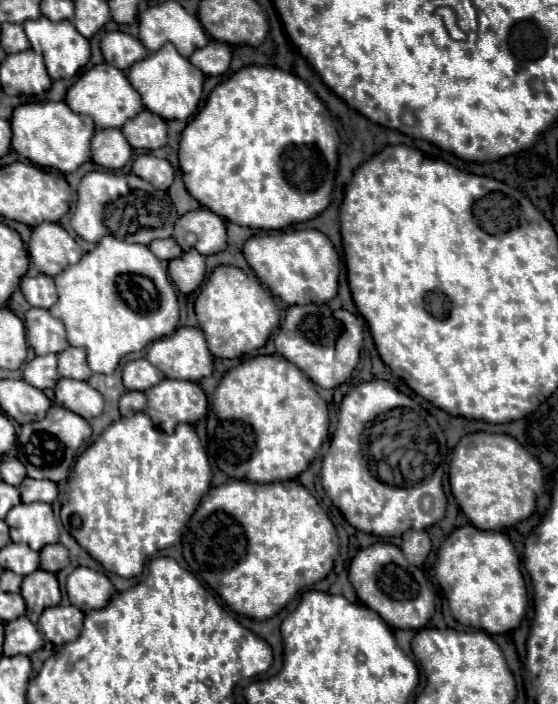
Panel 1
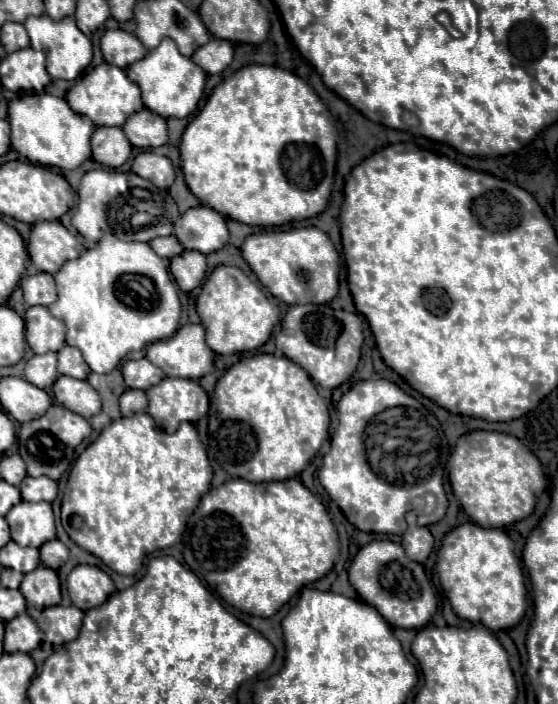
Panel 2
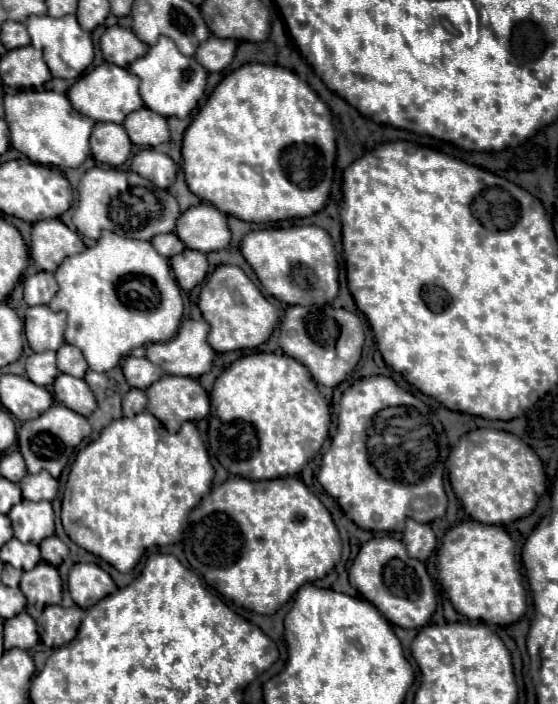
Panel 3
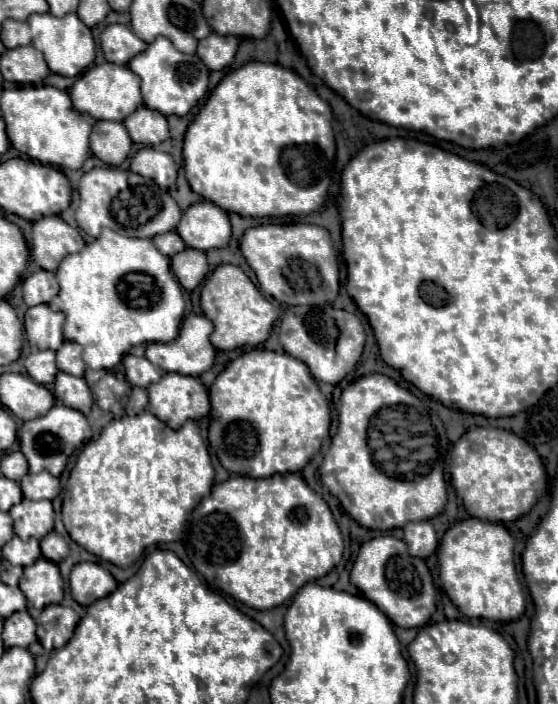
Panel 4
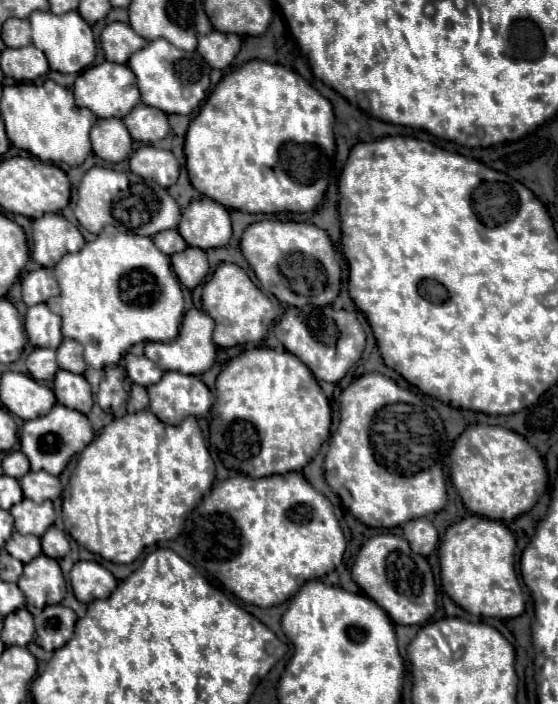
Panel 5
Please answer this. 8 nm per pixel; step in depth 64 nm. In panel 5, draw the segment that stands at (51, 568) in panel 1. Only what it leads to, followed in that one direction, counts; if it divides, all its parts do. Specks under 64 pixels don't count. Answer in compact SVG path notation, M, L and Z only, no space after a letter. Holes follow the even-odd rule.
M56 526L48 528L48 532L42 536L42 552L54 560L64 558L70 552L70 544L68 544L64 532L58 530Z

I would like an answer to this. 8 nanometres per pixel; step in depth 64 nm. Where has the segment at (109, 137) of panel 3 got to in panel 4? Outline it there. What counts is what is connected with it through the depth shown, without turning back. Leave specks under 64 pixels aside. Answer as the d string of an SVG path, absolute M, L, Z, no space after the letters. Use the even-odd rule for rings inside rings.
M100 120L92 128L90 136L90 148L96 158L100 158L106 164L120 166L132 148L132 140L120 122L108 122Z

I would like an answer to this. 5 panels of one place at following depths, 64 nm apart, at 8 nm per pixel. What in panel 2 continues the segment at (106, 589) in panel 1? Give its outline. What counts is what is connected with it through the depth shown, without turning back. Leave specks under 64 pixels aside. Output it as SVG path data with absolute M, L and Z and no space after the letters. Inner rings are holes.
M80 564L70 572L66 588L72 604L78 606L80 610L90 610L100 606L108 600L110 594L116 592L116 586L106 572L86 564Z

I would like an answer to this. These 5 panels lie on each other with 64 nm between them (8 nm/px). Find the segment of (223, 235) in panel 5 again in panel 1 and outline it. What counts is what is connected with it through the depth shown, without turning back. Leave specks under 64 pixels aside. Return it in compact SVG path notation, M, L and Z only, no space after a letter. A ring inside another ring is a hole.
M198 208L176 222L174 240L184 252L194 248L202 256L218 254L226 248L226 220L208 208Z

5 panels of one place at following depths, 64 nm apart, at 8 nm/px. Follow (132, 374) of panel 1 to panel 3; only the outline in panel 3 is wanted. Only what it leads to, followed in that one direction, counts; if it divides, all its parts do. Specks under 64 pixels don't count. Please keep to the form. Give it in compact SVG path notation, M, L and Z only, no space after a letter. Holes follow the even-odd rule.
M128 356L122 364L122 372L124 372L126 382L132 388L140 388L140 390L146 390L156 380L162 378L162 370L156 364L152 364L148 358Z

